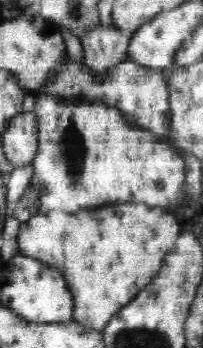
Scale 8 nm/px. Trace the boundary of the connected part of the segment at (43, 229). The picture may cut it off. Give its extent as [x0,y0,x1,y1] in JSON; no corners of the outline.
[17,200,182,331]

